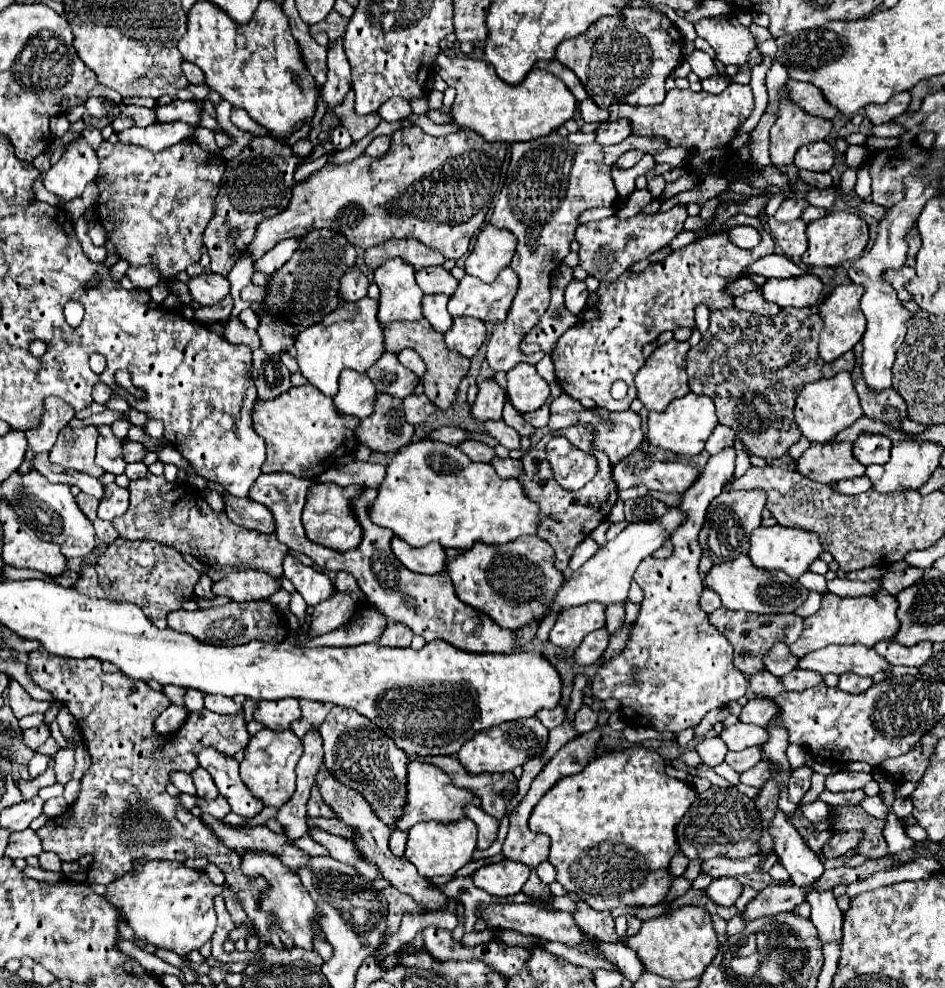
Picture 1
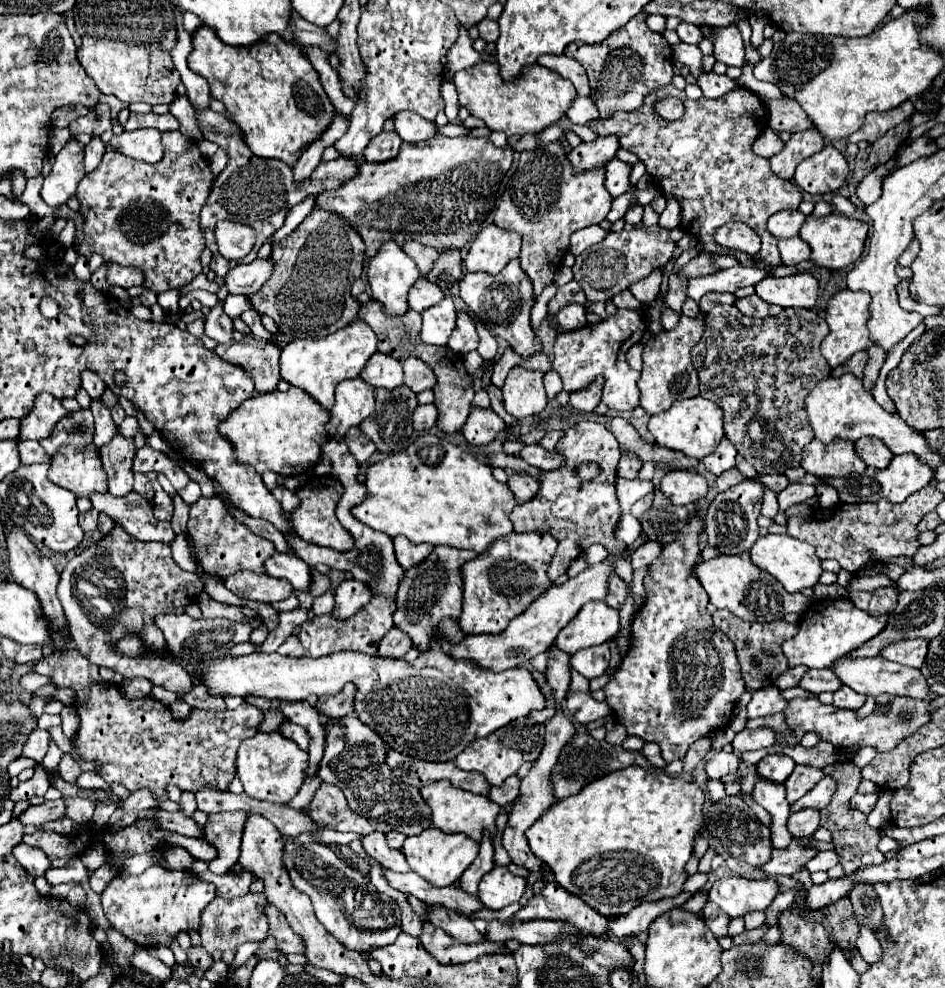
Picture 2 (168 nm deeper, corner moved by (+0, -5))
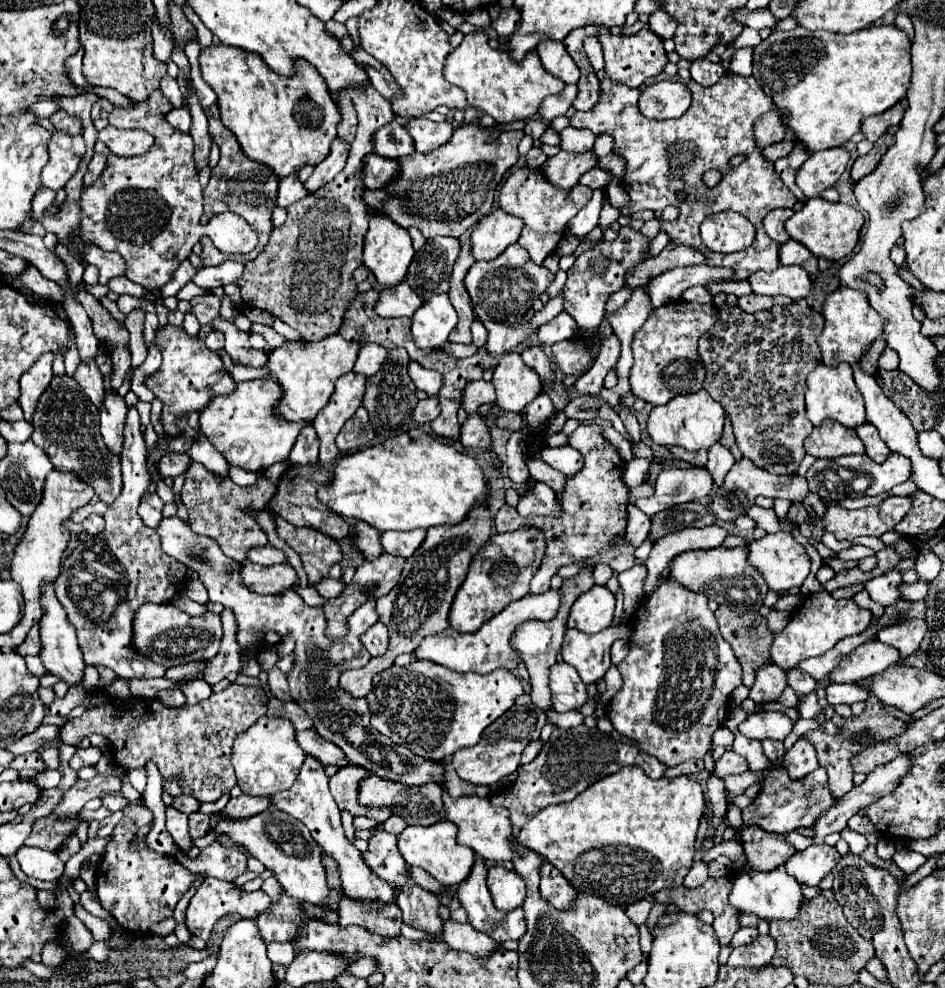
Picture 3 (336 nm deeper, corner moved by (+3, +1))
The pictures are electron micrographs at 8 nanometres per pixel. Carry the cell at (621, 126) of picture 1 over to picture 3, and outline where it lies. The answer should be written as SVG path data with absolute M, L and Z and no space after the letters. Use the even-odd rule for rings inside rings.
M594 149L590 151L582 151L582 153L572 153L572 151L560 151L554 157L548 157L548 161L542 165L542 171L546 171L546 177L566 189L572 187L574 183L578 183L578 179L594 169L598 163L598 155Z

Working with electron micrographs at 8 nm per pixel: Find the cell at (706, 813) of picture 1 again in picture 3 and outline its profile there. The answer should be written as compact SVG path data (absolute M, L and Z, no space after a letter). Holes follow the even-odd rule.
M744 825L740 837L746 843L746 855L754 871L772 871L784 865L796 849L778 833L768 833L756 825Z

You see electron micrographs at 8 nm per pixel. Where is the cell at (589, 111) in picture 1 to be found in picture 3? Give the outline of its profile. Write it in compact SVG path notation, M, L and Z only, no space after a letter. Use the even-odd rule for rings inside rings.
M566 85L562 93L546 97L546 103L542 105L542 111L540 111L542 119L552 121L554 117L566 115L566 113L568 113L568 109L572 107L572 103L574 103L576 95L578 95L578 87L576 87L576 85Z

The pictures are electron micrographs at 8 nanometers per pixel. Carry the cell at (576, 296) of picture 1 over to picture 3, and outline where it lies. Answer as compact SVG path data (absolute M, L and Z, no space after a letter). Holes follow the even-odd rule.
M562 311L550 323L540 327L540 331L538 331L540 345L550 347L552 343L558 343L562 339L570 339L570 335L574 335L574 331L578 331L578 325L574 323L574 319L570 319L570 315L566 311Z

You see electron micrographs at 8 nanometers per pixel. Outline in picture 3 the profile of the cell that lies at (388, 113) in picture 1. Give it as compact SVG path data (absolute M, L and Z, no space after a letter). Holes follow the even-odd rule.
M412 117L404 127L414 139L416 151L420 153L434 151L434 147L440 147L452 135L450 121L436 123L436 121L430 121L428 117Z

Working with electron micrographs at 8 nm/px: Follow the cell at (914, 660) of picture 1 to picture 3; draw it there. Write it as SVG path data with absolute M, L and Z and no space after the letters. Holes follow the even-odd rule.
M912 619L912 621L900 623L900 625L882 629L878 633L878 641L896 647L900 653L900 659L906 659L920 649L924 633L926 633L924 619Z

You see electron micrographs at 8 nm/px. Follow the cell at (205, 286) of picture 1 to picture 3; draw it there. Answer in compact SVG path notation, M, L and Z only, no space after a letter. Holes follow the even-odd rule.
M218 315L212 321L212 329L224 333L224 337L226 337L224 349L234 361L238 361L240 365L246 365L246 367L264 367L266 365L266 361L268 361L266 353L252 349L248 343L248 333L240 331L232 321Z

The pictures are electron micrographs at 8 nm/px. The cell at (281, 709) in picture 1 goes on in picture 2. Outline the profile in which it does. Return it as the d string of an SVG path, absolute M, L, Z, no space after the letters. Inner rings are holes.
M285 721L285 723L279 727L279 731L281 731L287 739L295 741L295 743L299 745L299 749L309 751L309 733L305 733L305 729L301 729L299 725L295 725L295 723L291 723L291 721Z

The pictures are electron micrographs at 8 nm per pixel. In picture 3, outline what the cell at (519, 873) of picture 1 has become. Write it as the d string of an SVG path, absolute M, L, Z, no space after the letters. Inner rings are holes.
M502 865L488 869L488 889L492 893L494 907L500 911L512 911L522 905L526 897L526 885L518 873L504 869Z

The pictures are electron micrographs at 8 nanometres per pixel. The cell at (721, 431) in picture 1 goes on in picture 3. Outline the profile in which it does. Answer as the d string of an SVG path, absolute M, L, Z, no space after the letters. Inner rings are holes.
M716 443L714 447L708 449L706 469L710 471L710 475L712 475L712 479L714 479L716 485L722 485L724 475L730 471L732 465L734 465L734 457L732 457L732 453L724 445Z

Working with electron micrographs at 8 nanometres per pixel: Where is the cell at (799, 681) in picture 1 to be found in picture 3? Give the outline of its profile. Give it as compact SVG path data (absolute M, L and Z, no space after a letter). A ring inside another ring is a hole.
M876 639L856 647L842 663L830 673L830 683L858 683L900 659L898 651Z

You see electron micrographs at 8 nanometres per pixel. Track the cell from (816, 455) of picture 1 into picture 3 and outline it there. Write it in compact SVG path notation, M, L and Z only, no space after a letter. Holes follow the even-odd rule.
M828 419L822 427L816 427L804 443L806 455L816 459L838 459L846 455L864 453L864 443L858 439L854 429L842 427Z

